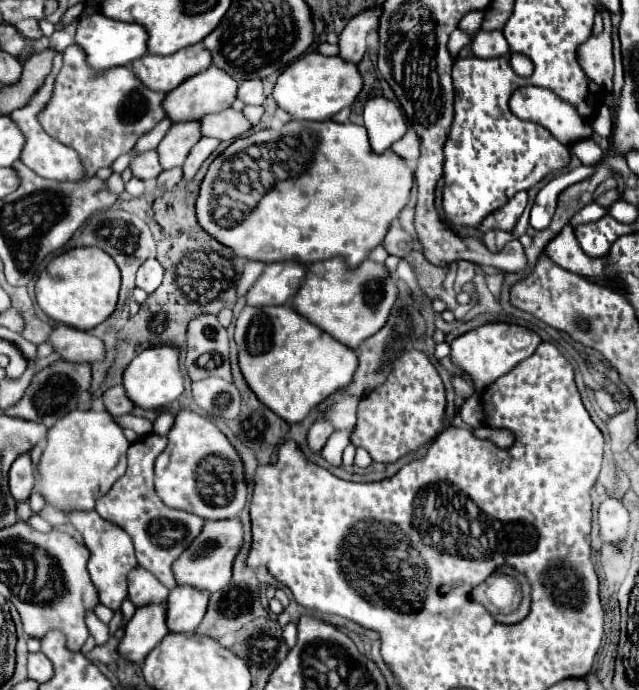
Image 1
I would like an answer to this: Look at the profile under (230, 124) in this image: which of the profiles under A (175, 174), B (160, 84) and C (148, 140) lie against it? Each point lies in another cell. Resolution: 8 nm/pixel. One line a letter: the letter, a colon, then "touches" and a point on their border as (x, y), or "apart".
A: apart
B: apart
C: apart

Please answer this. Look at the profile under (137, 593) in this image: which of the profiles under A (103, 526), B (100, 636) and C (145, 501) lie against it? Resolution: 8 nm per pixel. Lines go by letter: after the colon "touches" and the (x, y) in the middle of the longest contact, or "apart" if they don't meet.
A: touches (127, 579)
B: apart
C: touches (155, 576)

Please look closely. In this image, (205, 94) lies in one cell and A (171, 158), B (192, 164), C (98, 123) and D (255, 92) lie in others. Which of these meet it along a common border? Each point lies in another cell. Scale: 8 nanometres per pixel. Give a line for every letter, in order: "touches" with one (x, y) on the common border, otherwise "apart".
A: touches (186, 120)
B: apart
C: touches (164, 105)
D: touches (237, 89)

